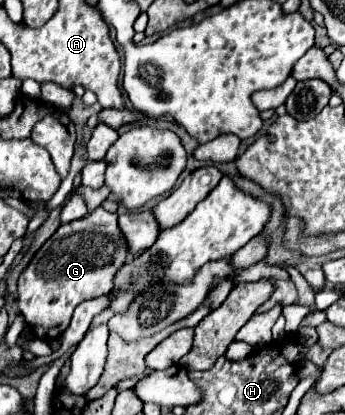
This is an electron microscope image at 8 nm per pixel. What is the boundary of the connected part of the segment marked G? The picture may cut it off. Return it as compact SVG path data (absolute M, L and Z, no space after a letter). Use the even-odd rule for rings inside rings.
M97 207L81 219L59 225L59 229L33 255L17 281L21 311L35 337L43 341L59 339L69 327L73 309L79 303L101 297L113 289L113 275L123 265L125 255L127 243L117 227L117 213Z

